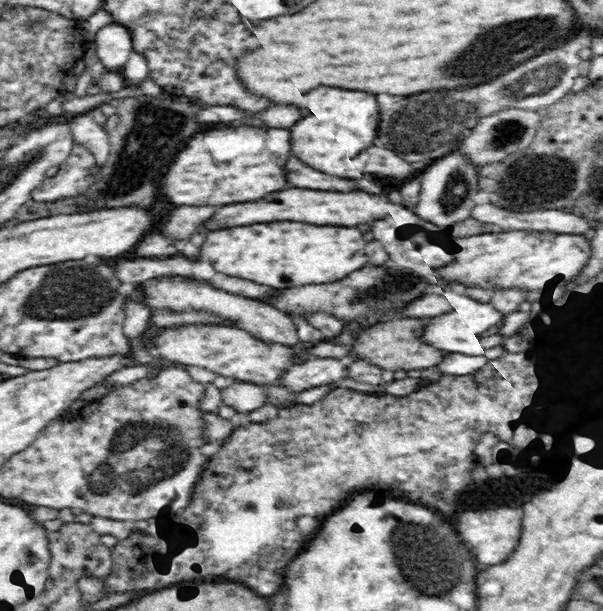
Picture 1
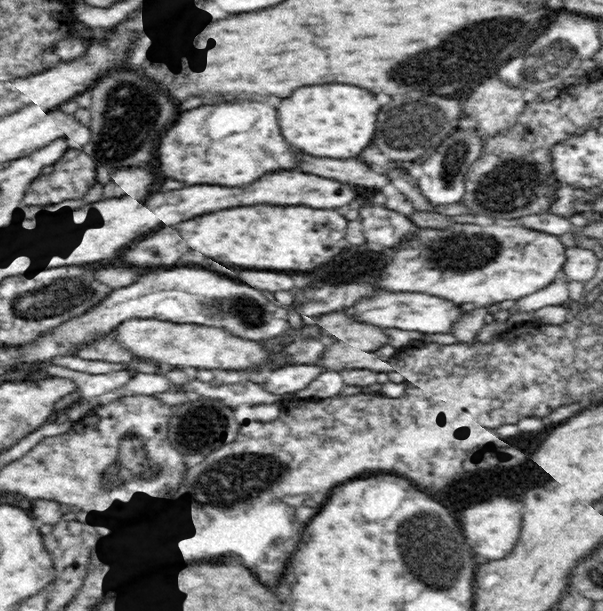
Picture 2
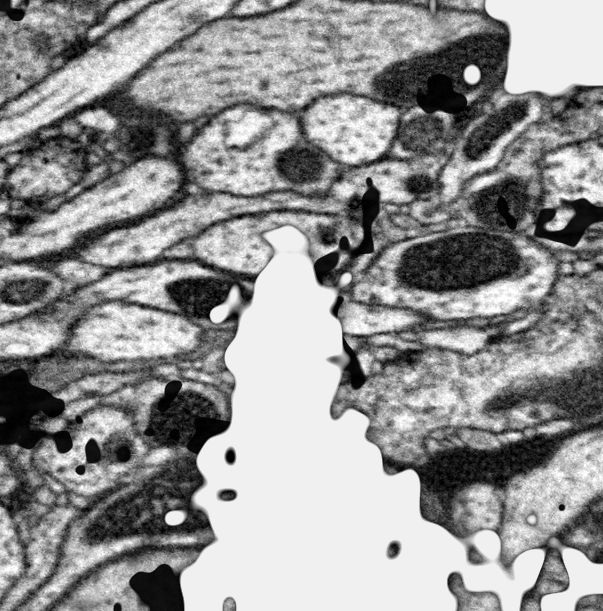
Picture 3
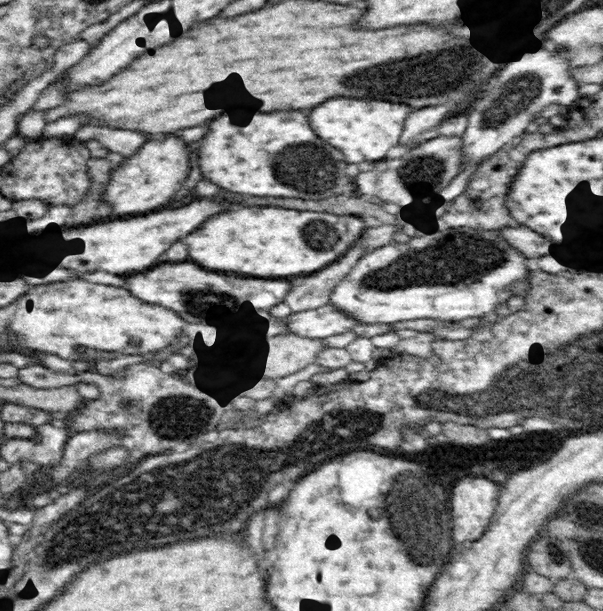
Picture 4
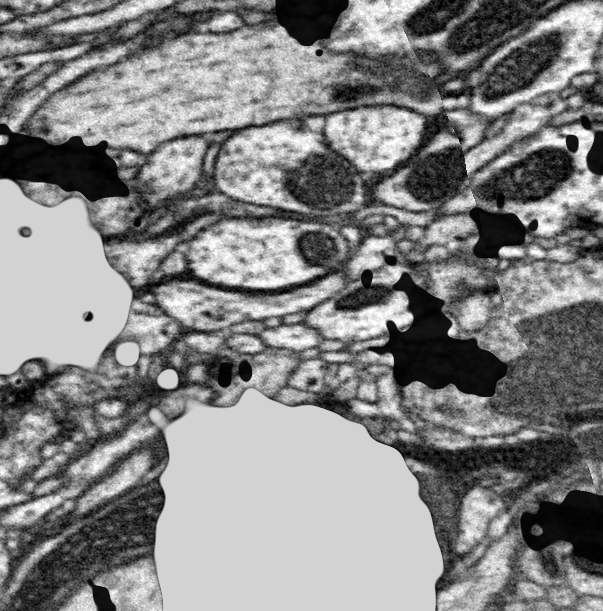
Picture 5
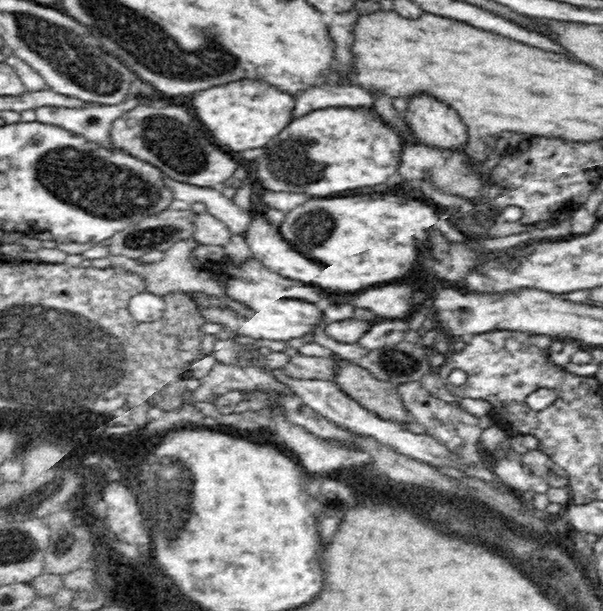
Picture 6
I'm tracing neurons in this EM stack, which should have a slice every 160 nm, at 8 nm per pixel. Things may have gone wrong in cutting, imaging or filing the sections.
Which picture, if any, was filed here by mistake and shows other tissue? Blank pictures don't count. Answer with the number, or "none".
none

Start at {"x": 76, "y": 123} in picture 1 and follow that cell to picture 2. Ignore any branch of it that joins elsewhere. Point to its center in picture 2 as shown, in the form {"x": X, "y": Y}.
{"x": 79, "y": 134}

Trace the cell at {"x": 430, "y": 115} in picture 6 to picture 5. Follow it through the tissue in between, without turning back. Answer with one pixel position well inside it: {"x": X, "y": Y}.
{"x": 170, "y": 172}

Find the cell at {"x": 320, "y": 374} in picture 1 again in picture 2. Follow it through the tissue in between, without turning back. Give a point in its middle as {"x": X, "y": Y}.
{"x": 286, "y": 382}

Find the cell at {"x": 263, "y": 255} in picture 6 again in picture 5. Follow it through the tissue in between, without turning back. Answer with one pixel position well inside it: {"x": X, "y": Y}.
{"x": 203, "y": 308}

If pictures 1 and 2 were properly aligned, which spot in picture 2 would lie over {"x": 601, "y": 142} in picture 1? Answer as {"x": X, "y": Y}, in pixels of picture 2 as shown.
{"x": 595, "y": 141}

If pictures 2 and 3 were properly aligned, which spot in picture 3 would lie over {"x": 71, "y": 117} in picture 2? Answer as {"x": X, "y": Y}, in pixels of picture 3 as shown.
{"x": 84, "y": 127}

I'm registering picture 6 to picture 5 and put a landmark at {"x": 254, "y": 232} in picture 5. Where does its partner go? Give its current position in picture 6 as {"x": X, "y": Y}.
{"x": 367, "y": 212}

